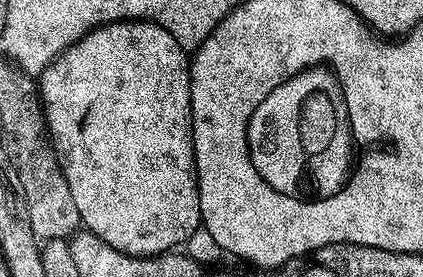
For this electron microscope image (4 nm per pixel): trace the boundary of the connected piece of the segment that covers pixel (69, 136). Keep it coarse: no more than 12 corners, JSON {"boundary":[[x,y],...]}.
{"boundary":[[153,22],[38,78],[83,229],[138,258],[201,229],[192,72]]}

